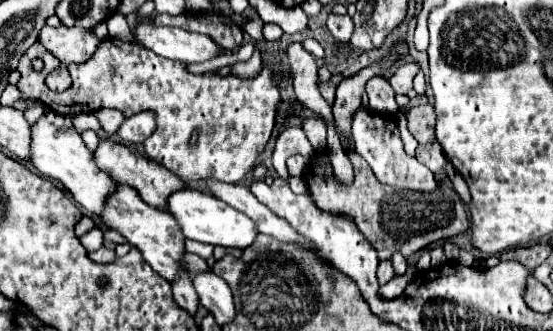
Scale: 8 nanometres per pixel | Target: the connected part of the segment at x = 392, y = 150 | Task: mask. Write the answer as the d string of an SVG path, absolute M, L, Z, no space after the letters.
M359 109L351 121L351 131L353 131L353 145L355 145L355 153L359 153L369 167L373 169L375 177L381 183L387 183L391 187L403 187L403 189L413 189L413 191L433 191L437 187L437 181L433 177L433 173L421 165L415 157L409 157L403 151L403 141L399 137L399 129L397 123L393 119L387 119L379 113L373 111L365 111Z

